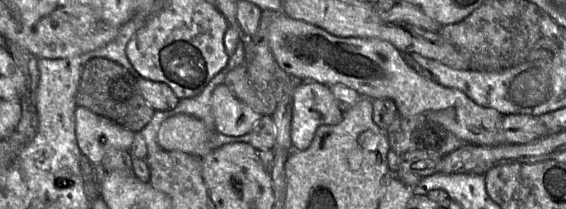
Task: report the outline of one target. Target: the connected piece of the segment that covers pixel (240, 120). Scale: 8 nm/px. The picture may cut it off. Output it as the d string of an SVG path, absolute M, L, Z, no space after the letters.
M224 84L217 86L211 97L211 109L217 132L241 136L252 132L262 115L241 102Z

